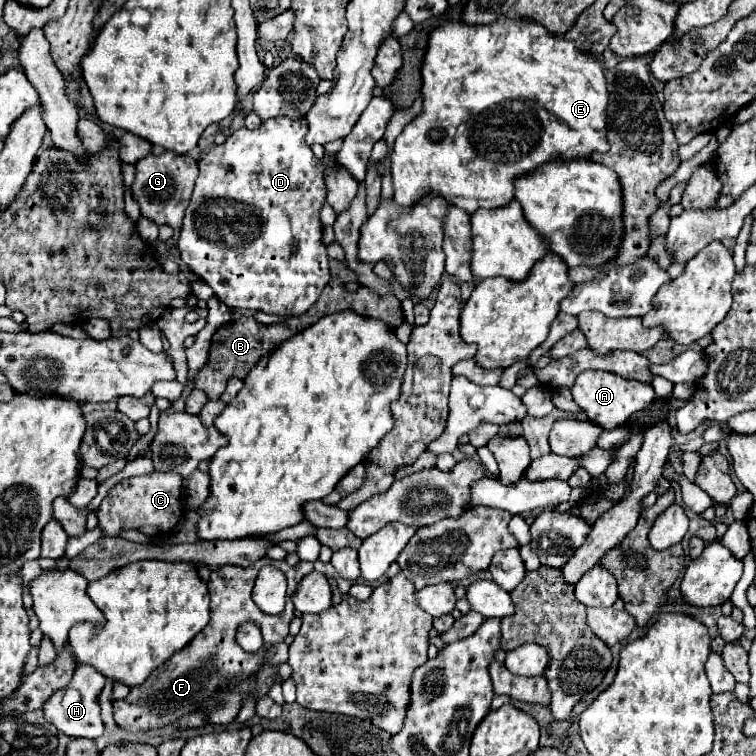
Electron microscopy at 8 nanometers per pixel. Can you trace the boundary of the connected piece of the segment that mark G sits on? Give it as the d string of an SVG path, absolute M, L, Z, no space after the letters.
M163 152L159 156L149 154L147 158L141 158L135 164L135 168L137 168L137 176L135 176L131 190L133 190L133 198L141 206L141 214L155 220L159 226L169 224L173 228L179 228L183 222L185 208L191 198L191 190L195 186L197 174L199 174L197 162L187 154Z

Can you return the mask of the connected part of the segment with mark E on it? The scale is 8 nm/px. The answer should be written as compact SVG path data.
M499 18L491 24L467 24L467 22L455 22L447 20L441 26L433 28L429 32L423 66L421 66L421 96L423 96L423 110L417 118L413 118L403 132L397 136L395 146L391 150L391 162L393 162L393 198L399 206L413 206L427 192L437 192L445 200L453 202L455 206L467 210L473 214L477 208L497 208L507 204L513 198L513 180L533 172L537 166L553 160L553 158L589 158L593 152L607 152L609 144L605 140L605 108L609 102L607 92L607 80L603 74L603 66L599 60L595 60L587 50L583 50L577 42L565 40L563 36L555 36L549 30L545 30L539 22L533 22L529 18L517 20L517 18Z

